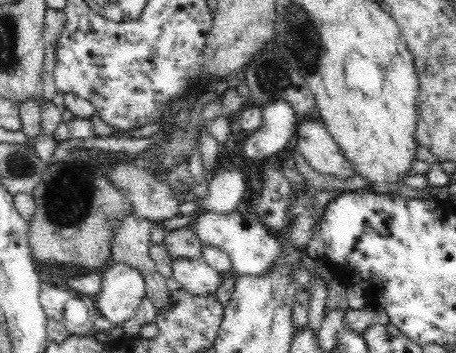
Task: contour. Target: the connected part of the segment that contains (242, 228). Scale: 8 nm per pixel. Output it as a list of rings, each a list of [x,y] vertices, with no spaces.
[[[199,209],[194,215],[191,228],[202,245],[210,245],[226,251],[237,275],[265,275],[267,271],[277,267],[275,263],[279,261],[279,255],[281,255],[281,244],[277,240],[277,235],[259,220],[253,209],[243,213],[236,210],[227,215],[217,215],[212,211]]]

